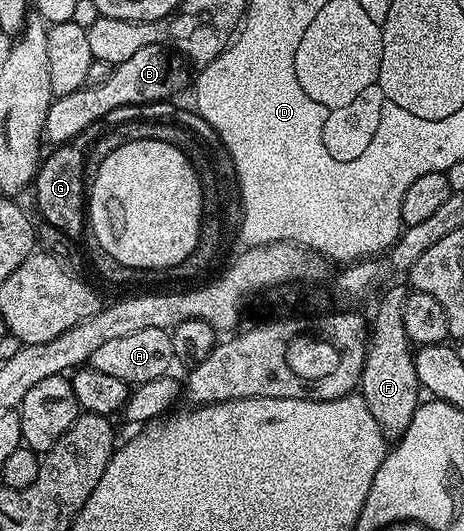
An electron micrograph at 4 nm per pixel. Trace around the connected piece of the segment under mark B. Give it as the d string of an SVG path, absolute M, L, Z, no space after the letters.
M149 44L136 50L132 58L111 67L105 82L87 84L85 88L72 94L51 99L50 109L46 115L45 139L49 143L51 140L51 145L54 146L65 144L66 141L83 135L87 131L85 128L92 127L97 120L105 121L107 114L120 106L153 106L159 102L169 101L168 98L173 92L180 91L185 84L187 87L188 76L186 80L182 64L184 65L183 57L167 50L161 44Z

